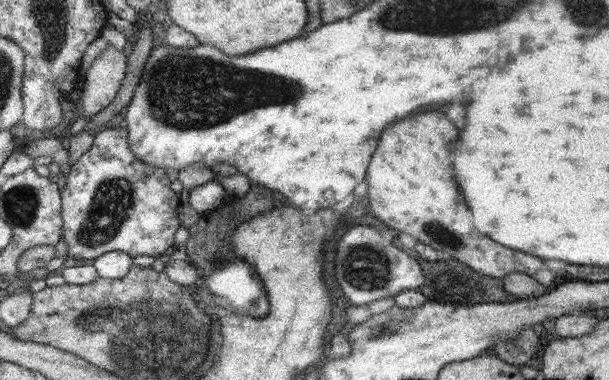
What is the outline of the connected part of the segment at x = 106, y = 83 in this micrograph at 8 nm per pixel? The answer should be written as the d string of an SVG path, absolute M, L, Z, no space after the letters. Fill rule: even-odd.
M108 44L95 58L83 80L84 93L75 119L99 114L117 97L116 92L122 88L122 80L127 76L124 53L124 49L116 50Z

